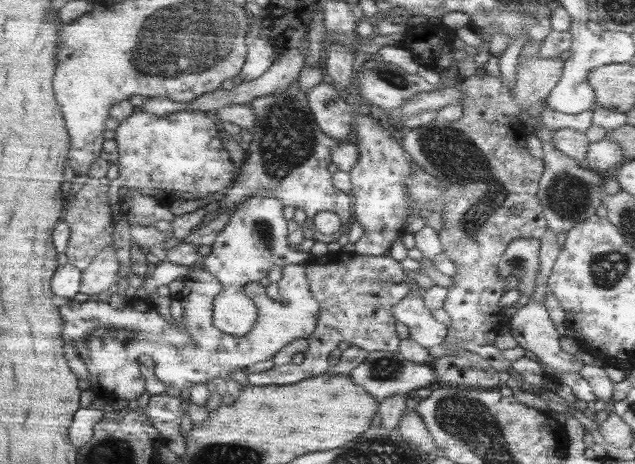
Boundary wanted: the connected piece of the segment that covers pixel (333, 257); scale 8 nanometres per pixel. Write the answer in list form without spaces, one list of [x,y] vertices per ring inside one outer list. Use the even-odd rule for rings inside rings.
[[[342,250],[330,252],[324,258],[310,260],[306,264],[306,272],[308,272],[308,280],[310,280],[310,286],[314,290],[314,296],[322,304],[318,328],[316,328],[314,336],[308,338],[310,348],[304,352],[306,360],[304,360],[304,364],[294,364],[290,360],[290,364],[272,366],[272,370],[250,374],[250,378],[248,378],[250,386],[288,386],[288,384],[298,384],[298,382],[304,382],[304,380],[324,376],[332,368],[330,362],[328,362],[330,352],[336,350],[340,346],[340,342],[348,342],[350,346],[358,346],[366,352],[392,352],[392,354],[396,354],[398,348],[400,348],[400,340],[398,340],[398,334],[396,334],[396,322],[398,320],[394,318],[394,306],[400,304],[404,298],[408,298],[414,292],[424,294],[424,290],[420,290],[414,280],[408,280],[404,276],[400,262],[392,260],[390,252],[386,256],[358,256],[356,252],[348,254],[348,252],[342,252]]]

